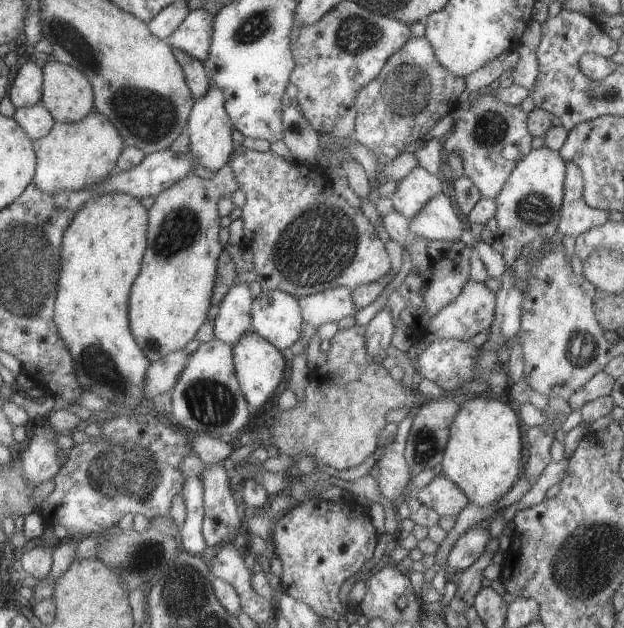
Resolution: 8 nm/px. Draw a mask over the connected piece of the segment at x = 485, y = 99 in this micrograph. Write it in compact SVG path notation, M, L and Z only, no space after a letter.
M495 93L478 95L471 102L459 102L454 110L450 111L453 117L454 131L448 132L444 141L444 150L449 156L452 152L459 152L464 169L464 176L468 177L481 192L482 197L495 199L501 193L502 187L506 184L506 179L514 170L514 167L522 160L531 150L533 134L529 131L527 125L527 113L524 112L520 105L509 105L498 100Z

